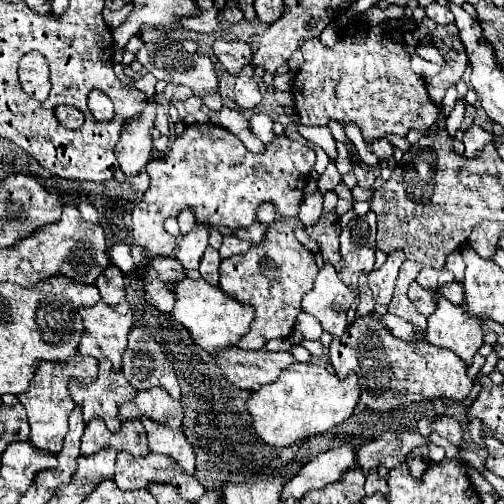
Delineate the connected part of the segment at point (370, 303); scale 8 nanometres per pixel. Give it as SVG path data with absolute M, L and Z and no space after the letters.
M364 274L360 276L360 288L358 288L358 292L360 292L360 304L358 304L356 314L358 316L372 314L374 312L374 298L372 298L372 292L370 292L370 288L366 284L366 276Z

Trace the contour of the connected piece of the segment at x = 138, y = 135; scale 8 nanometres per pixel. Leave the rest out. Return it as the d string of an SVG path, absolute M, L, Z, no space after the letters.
M148 103L140 118L126 122L120 142L114 148L124 176L138 176L150 162L150 152L152 152L150 130L154 128L154 118L156 118L153 106Z

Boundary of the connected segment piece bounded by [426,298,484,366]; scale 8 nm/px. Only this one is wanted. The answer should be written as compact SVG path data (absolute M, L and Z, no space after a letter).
M438 298L436 312L428 316L426 340L430 344L452 350L466 362L466 366L470 366L474 354L482 346L482 338L484 332L480 320L468 316L462 306Z

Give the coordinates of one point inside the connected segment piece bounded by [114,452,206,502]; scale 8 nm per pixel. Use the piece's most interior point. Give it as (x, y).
(132, 473)

